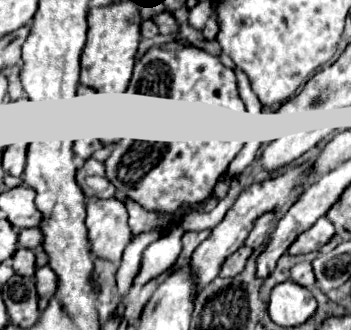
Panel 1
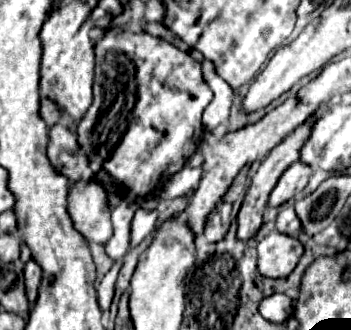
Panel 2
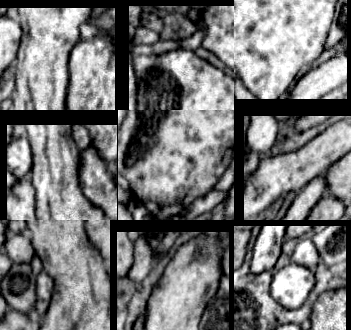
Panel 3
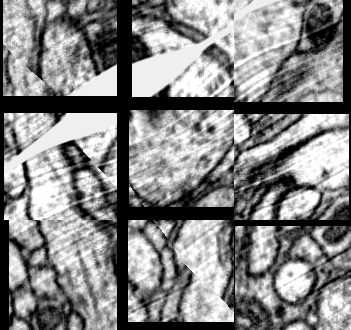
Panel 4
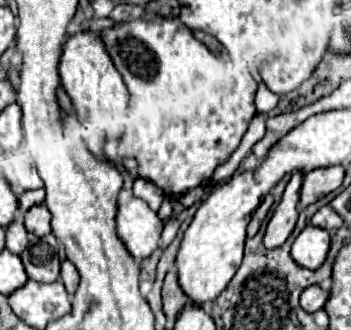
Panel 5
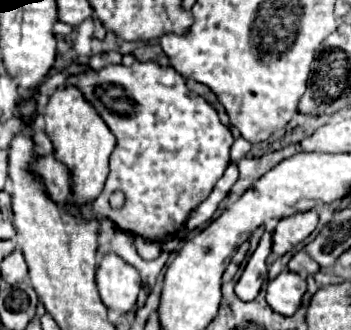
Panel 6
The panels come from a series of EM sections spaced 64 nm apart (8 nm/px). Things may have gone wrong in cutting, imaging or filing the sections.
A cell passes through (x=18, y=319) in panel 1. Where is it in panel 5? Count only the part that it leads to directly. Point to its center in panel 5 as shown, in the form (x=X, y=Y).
(x=41, y=259)

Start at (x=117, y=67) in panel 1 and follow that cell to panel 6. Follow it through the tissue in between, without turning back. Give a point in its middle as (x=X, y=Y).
(x=82, y=142)

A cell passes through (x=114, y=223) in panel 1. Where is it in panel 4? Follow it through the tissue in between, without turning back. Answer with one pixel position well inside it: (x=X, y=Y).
(x=139, y=261)

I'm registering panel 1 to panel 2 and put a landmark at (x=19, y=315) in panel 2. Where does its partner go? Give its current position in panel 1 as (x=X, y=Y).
(x=23, y=322)

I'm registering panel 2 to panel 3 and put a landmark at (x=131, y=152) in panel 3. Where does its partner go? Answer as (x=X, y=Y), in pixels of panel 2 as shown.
(x=101, y=139)

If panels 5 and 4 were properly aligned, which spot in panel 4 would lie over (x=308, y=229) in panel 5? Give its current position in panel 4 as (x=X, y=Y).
(x=287, y=262)

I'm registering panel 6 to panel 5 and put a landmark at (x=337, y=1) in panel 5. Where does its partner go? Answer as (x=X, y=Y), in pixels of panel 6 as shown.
(x=319, y=37)

